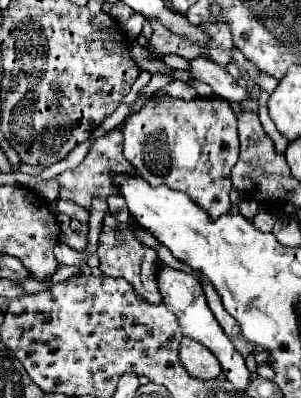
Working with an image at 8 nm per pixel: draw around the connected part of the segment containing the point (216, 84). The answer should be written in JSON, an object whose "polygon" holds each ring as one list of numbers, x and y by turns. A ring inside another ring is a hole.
{"polygon":[[195,59,191,61,191,67,197,79,211,85,213,93,227,99,229,103,243,103,249,99,249,93,235,83,235,79,225,71,225,67,219,67,209,59]]}

